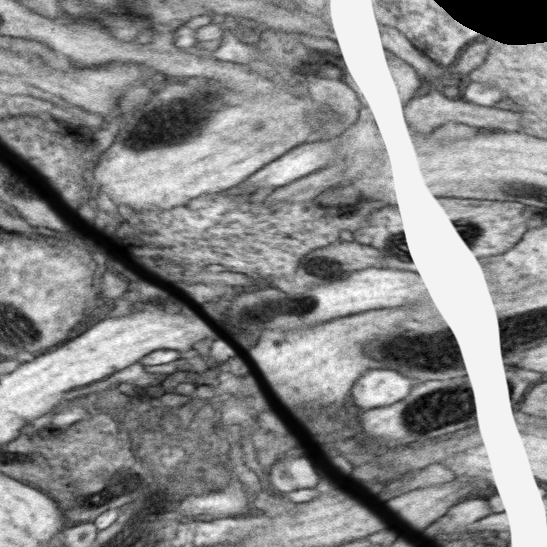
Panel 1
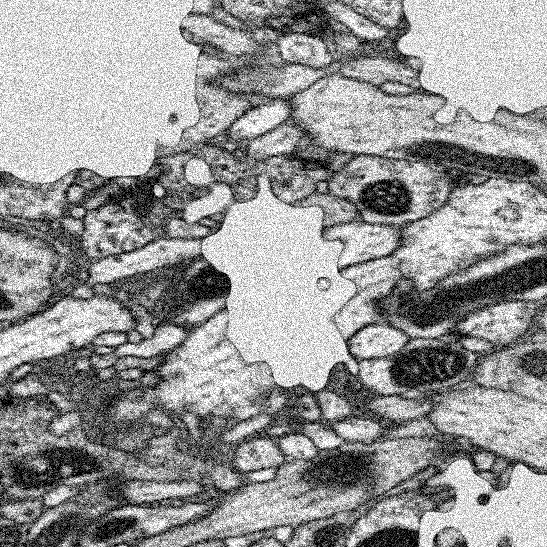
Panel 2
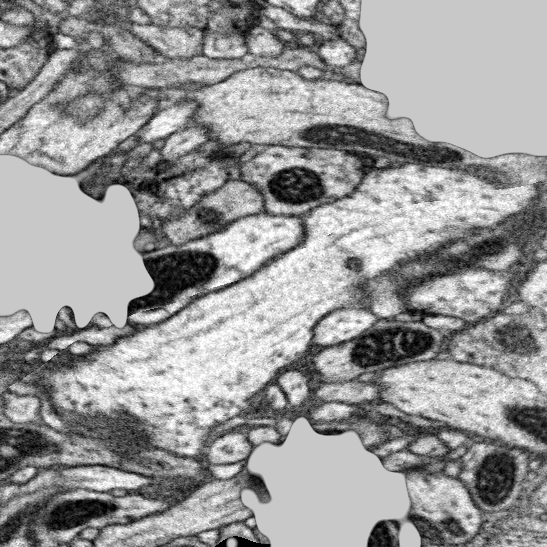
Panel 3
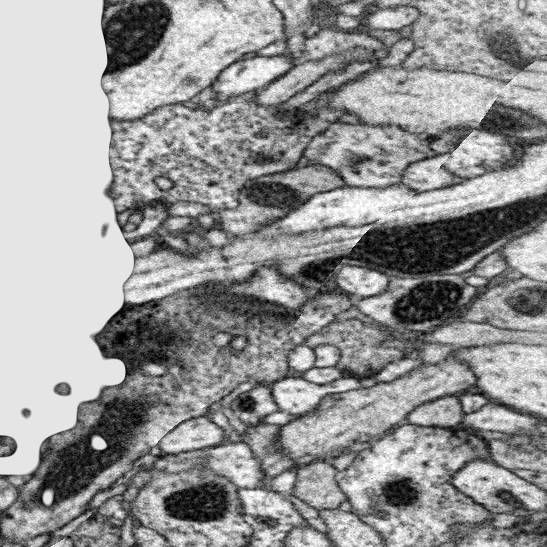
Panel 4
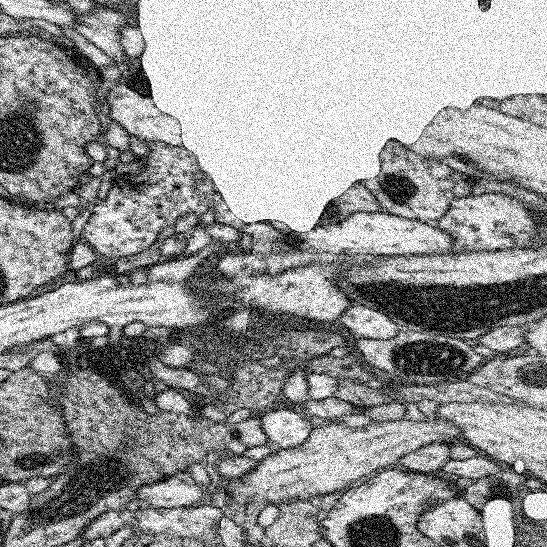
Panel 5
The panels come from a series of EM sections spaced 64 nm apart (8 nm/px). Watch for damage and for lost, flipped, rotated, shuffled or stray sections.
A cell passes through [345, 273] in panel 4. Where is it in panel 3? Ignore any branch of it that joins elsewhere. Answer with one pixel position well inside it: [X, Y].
[340, 326]

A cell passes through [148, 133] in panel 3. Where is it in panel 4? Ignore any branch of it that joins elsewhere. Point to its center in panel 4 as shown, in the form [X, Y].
[244, 76]

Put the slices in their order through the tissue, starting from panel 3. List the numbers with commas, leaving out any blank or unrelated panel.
3, 2, 1, 5, 4

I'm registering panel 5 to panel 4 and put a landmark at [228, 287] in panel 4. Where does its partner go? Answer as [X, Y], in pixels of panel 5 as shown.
[262, 288]

